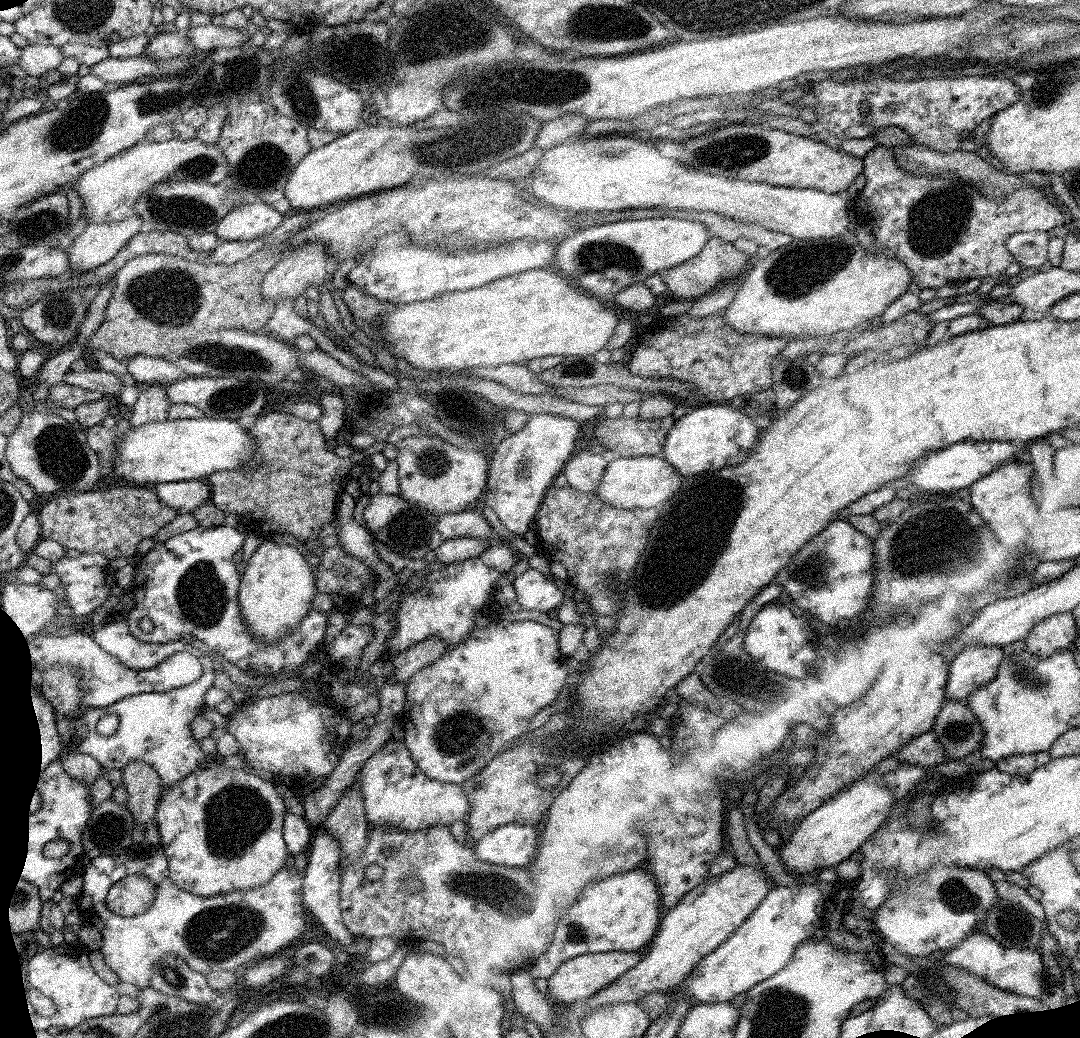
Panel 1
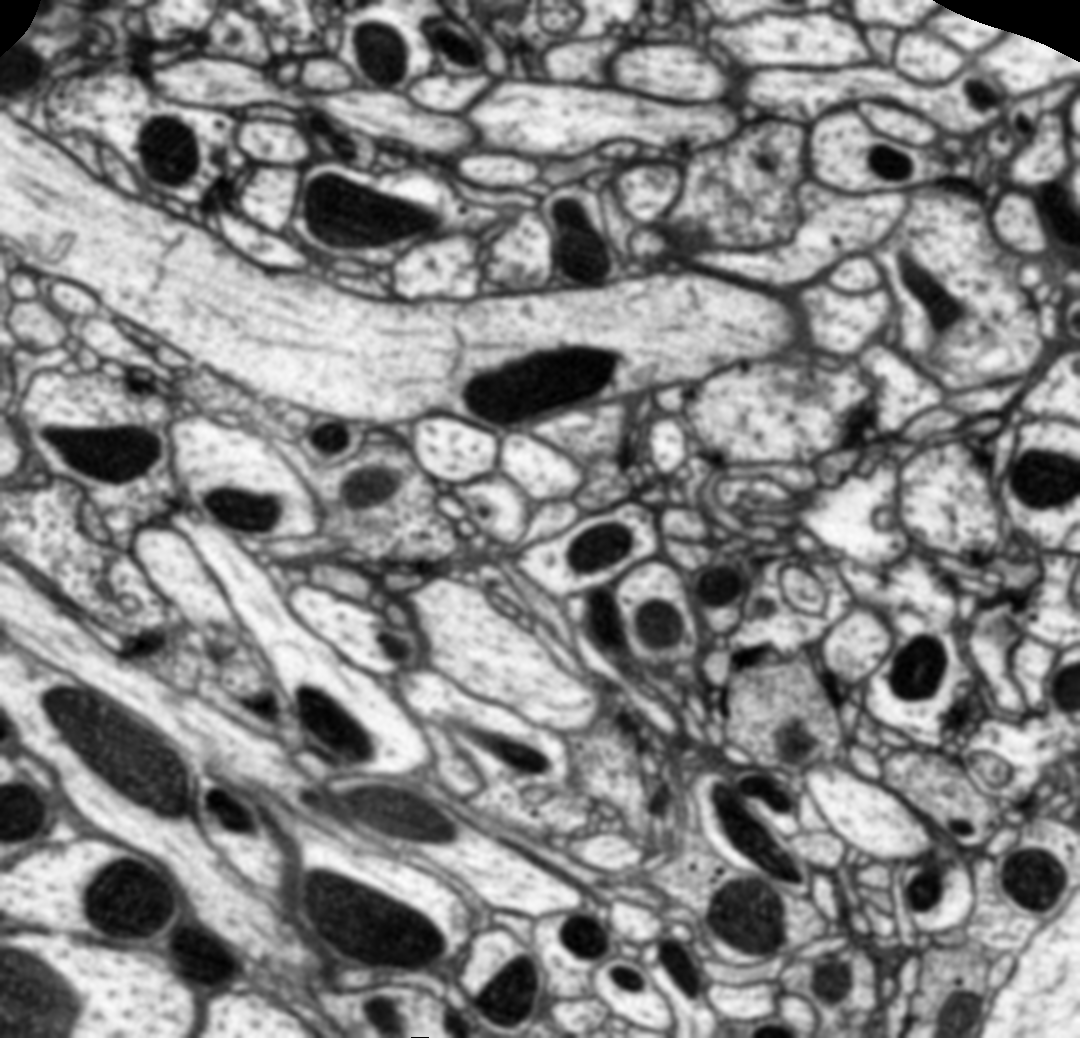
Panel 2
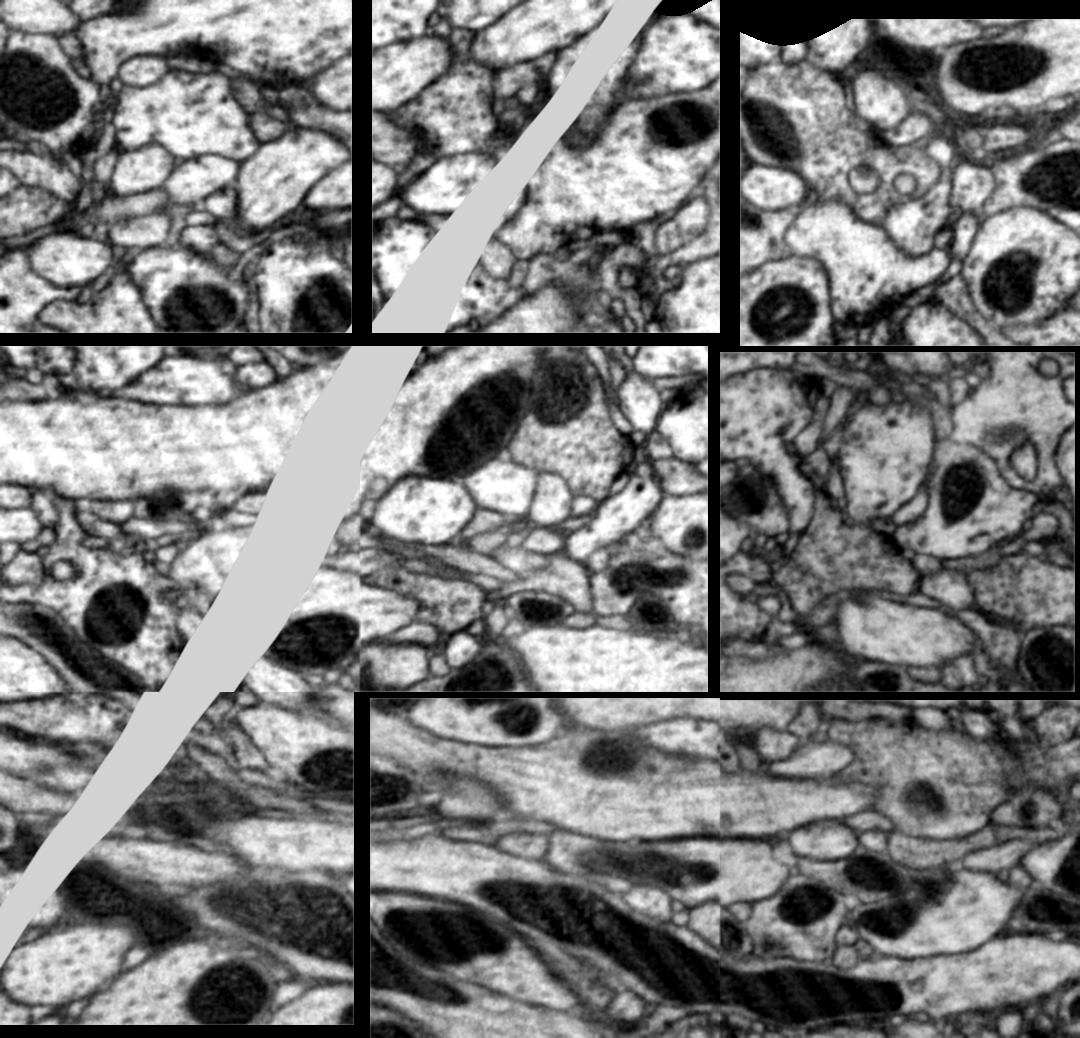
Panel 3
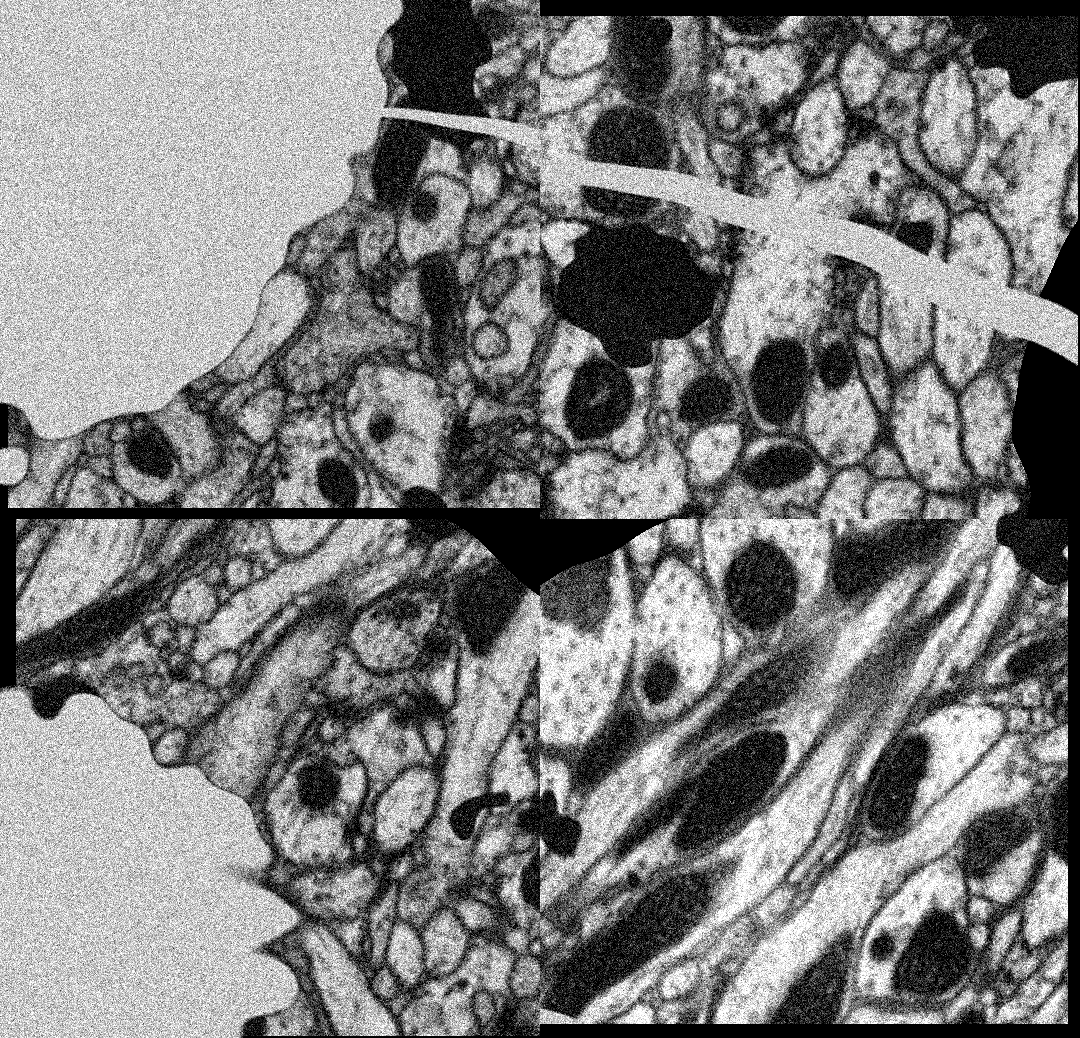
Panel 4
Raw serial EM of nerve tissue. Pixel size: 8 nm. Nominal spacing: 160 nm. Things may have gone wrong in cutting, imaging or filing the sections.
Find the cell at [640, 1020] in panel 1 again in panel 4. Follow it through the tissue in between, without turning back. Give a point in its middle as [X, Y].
[892, 503]

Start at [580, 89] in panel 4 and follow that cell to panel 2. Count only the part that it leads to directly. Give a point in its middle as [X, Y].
[551, 517]

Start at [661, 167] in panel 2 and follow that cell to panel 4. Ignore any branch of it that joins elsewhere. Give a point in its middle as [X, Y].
[815, 142]

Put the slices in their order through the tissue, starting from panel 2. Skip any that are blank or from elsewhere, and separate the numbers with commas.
2, 1, 3, 4

